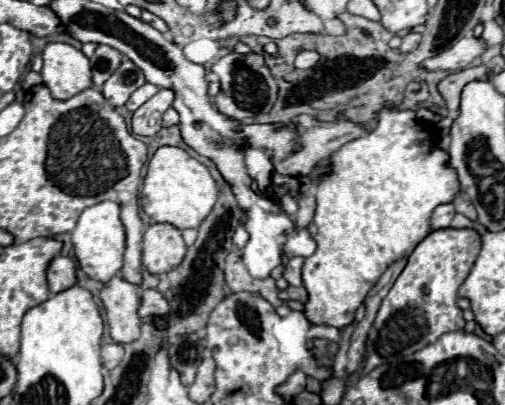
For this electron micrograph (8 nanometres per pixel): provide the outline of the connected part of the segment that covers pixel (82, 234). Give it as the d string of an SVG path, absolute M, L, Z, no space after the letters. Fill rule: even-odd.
M100 202L86 208L80 214L76 228L72 230L72 244L80 268L90 278L98 282L108 282L112 276L116 276L122 268L122 256L126 250L126 234L120 222L120 206L116 202Z

